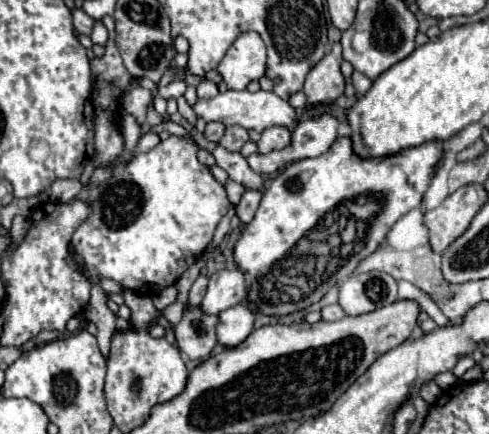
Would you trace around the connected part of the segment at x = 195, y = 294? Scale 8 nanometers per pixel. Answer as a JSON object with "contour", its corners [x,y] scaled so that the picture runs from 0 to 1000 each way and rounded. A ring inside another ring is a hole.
{"contour":[[[409,634],[401,647],[397,647],[397,657],[393,657],[393,666],[389,666],[389,675],[384,675],[384,694],[380,694],[380,707],[401,707],[409,694],[413,694],[413,684],[417,684],[417,675],[421,675],[421,657],[425,657],[425,638],[421,634]]]}

